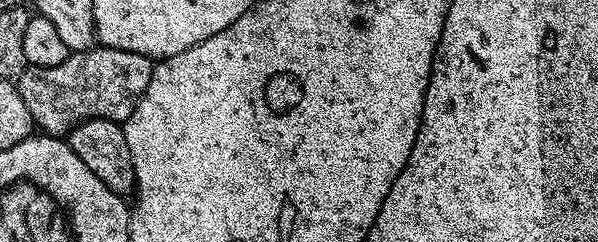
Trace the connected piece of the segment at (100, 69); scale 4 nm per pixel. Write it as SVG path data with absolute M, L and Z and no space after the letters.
M92 46L86 52L72 52L69 59L61 62L61 66L28 67L18 77L17 87L21 98L25 98L25 106L29 106L29 114L33 114L36 129L42 130L48 136L63 138L83 120L105 118L125 122L129 114L133 114L137 102L149 86L152 67L151 56L142 56L129 50Z

